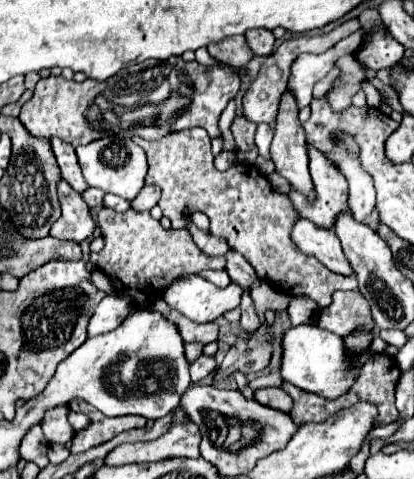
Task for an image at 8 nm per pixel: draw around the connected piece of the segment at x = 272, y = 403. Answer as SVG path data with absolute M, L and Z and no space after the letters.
M258 388L254 390L254 400L270 408L280 408L284 412L290 412L290 398L280 388Z

